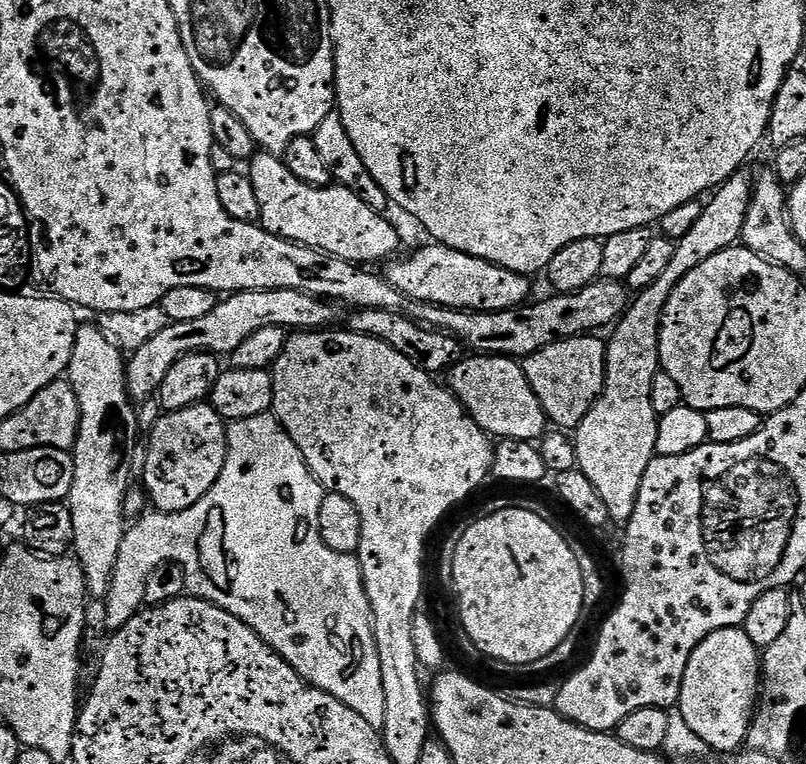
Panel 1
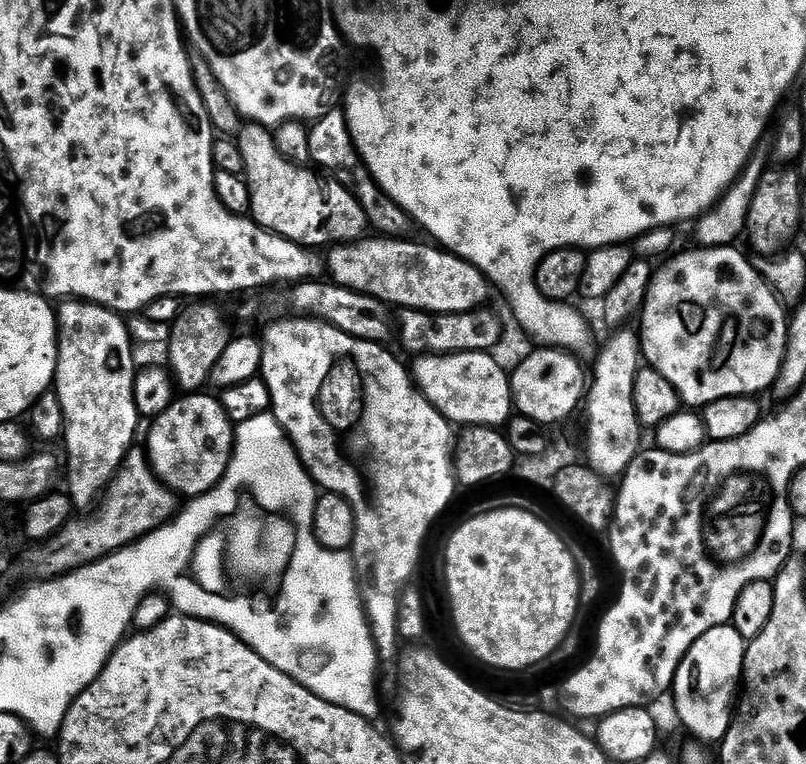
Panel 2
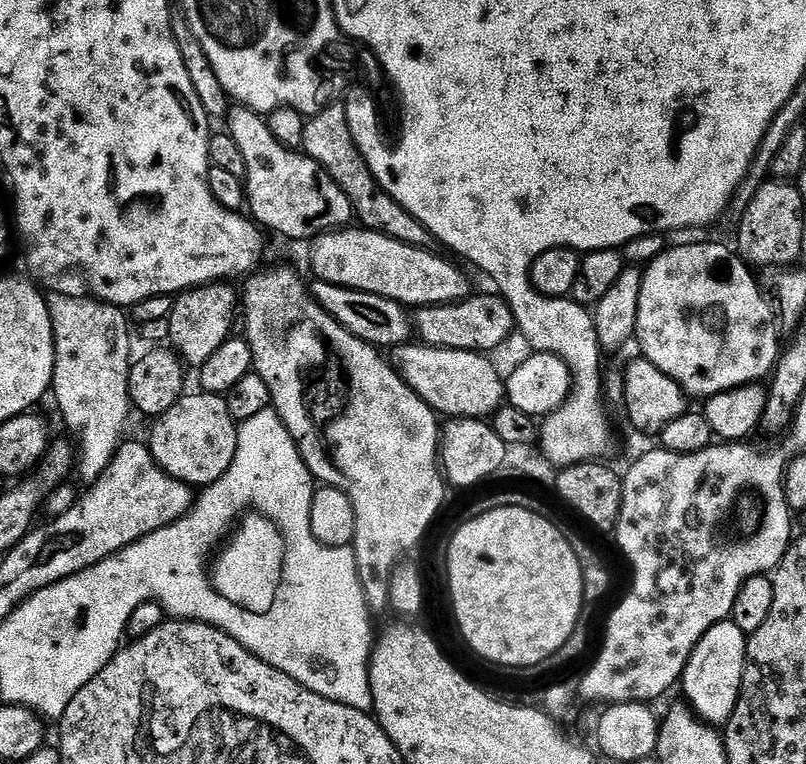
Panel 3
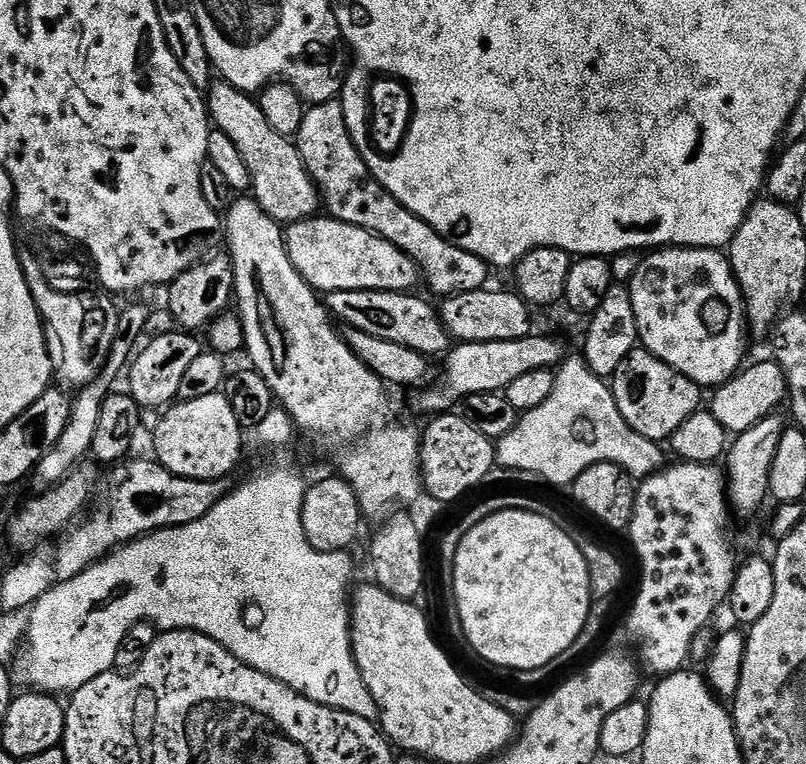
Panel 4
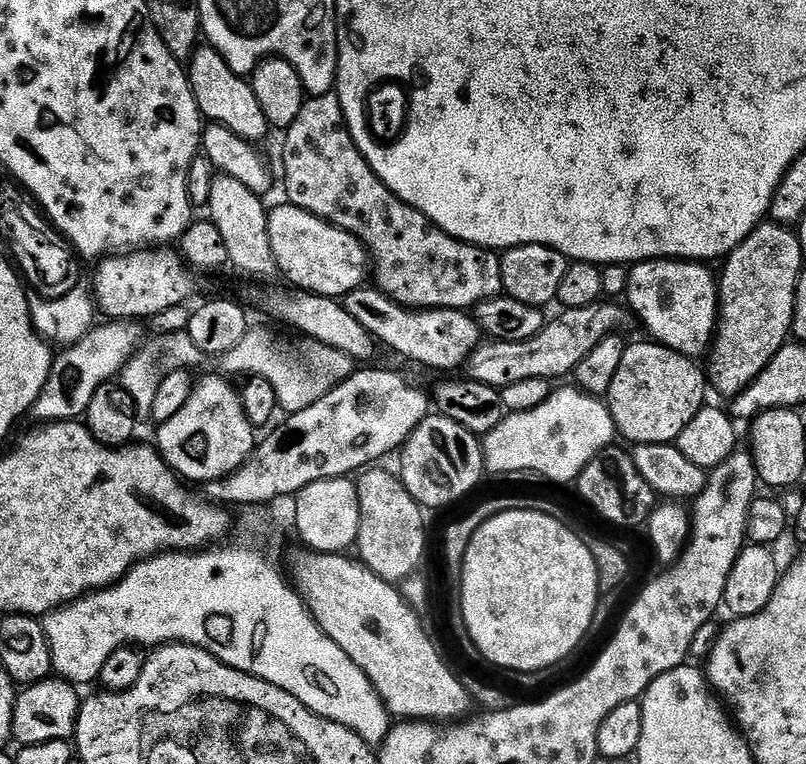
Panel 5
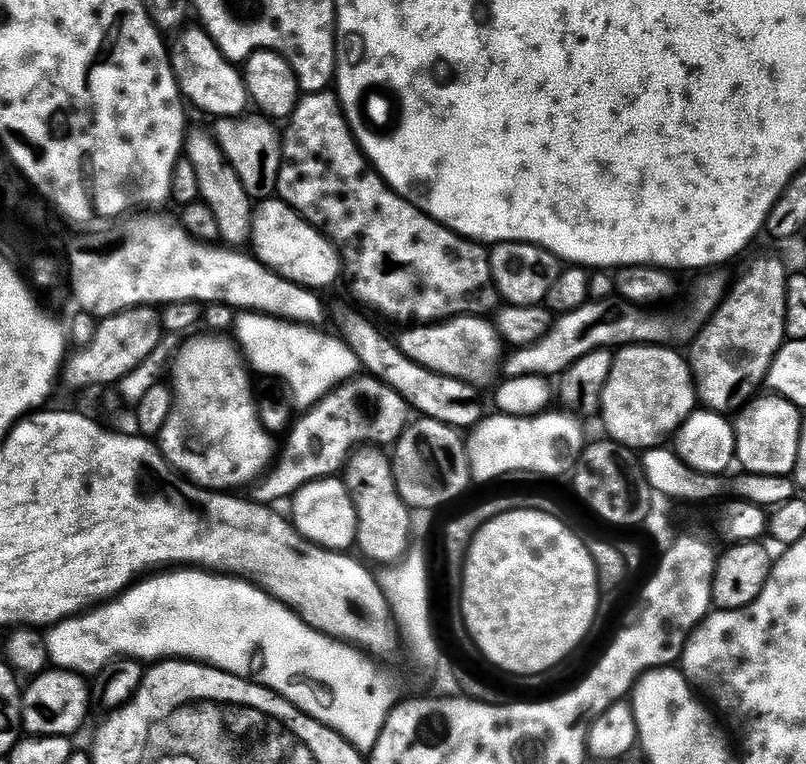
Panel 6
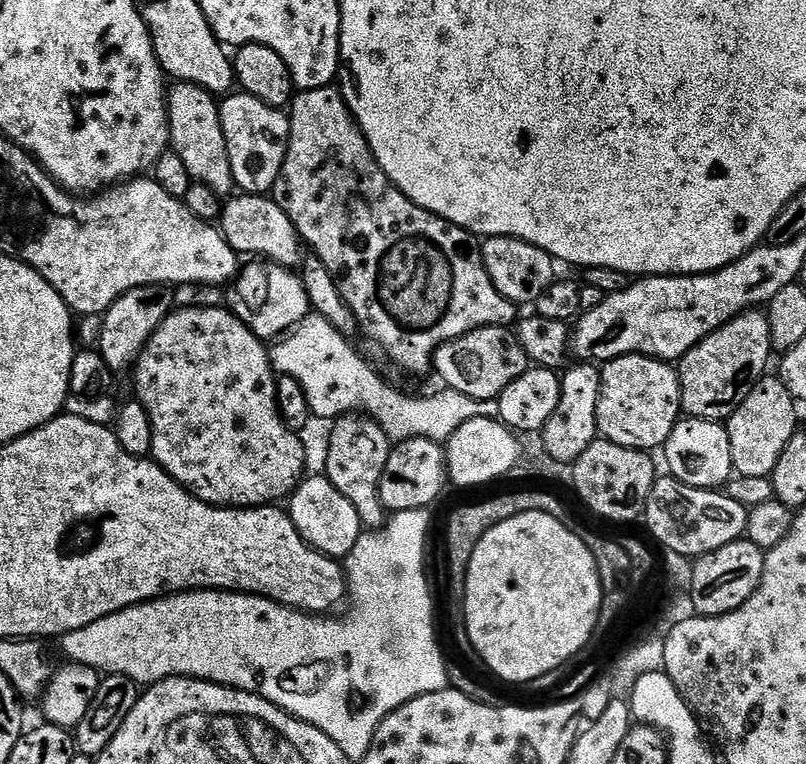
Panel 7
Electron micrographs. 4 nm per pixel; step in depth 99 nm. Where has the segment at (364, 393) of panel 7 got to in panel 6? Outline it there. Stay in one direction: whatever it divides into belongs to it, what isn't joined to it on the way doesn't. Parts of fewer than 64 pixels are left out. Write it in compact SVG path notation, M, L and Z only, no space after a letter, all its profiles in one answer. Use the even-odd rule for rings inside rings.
M240 310L235 316L234 336L251 371L260 376L277 376L292 393L292 402L297 409L313 408L319 400L325 400L340 384L353 379L361 371L359 359L339 335L331 332L331 336L311 324L278 320L259 312Z

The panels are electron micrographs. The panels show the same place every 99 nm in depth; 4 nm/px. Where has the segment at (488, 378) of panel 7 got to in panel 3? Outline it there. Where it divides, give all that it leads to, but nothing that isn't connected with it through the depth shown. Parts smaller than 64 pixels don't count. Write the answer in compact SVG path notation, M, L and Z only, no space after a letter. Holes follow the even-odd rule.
M316 280L313 285L311 285L310 292L316 303L358 339L384 350L391 349L397 344L409 343L414 332L414 324L409 313L408 316L404 313L407 312L405 305L394 302L390 298L382 298L378 294L328 284L325 280Z

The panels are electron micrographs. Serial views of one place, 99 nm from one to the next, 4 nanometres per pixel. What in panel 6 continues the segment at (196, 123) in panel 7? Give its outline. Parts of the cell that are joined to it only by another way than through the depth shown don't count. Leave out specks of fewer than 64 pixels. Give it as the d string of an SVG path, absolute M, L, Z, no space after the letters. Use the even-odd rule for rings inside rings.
M196 128L187 133L184 142L183 155L194 162L194 170L198 174L198 190L200 199L210 206L214 218L218 222L220 240L228 246L244 246L249 243L250 231L252 228L252 213L254 201L246 194L242 186L242 178L234 174L234 166L228 164L228 159L222 154L215 135L211 131L203 132ZM244 244L244 245L240 245Z

